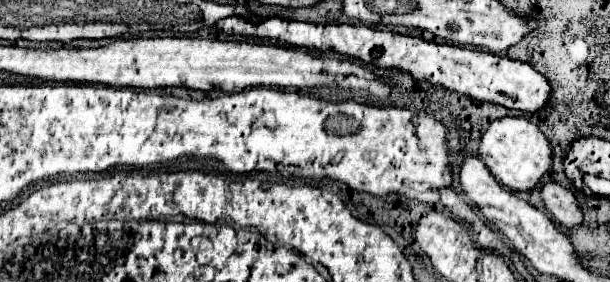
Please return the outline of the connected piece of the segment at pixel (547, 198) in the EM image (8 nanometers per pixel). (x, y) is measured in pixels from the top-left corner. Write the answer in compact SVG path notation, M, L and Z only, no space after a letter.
M546 182L542 186L542 202L546 206L546 210L550 212L550 216L560 222L566 228L574 228L582 222L582 212L580 206L576 202L576 196L572 194L572 190L556 184L556 182Z

